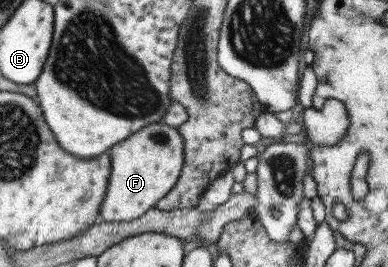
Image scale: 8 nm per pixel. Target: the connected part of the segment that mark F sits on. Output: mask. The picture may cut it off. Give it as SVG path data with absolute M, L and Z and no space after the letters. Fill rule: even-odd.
M161 122L140 128L109 151L106 193L99 206L99 220L129 221L142 216L166 195L177 182L183 165L183 142L176 128Z

